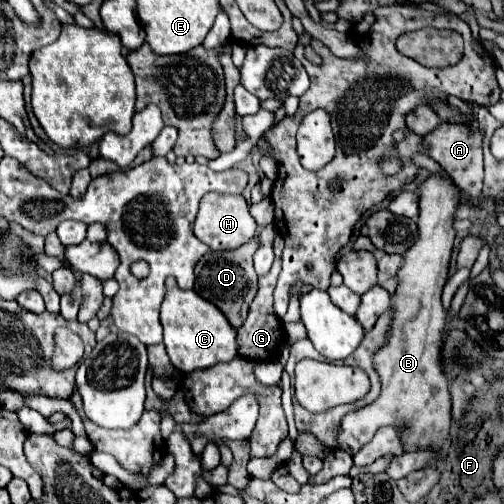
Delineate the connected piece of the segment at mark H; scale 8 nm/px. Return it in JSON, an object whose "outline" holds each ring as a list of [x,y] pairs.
{"outline":[[[207,193],[205,199],[201,199],[201,207],[195,219],[195,237],[209,245],[213,251],[221,249],[237,249],[245,245],[249,239],[257,235],[257,223],[249,215],[247,201],[243,195],[223,195],[223,193]]]}

